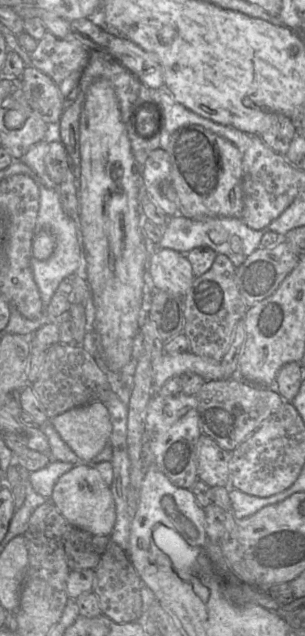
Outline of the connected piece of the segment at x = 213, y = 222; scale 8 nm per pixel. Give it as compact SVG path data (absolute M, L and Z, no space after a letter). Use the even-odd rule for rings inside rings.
M178 213L168 217L164 227L164 234L158 247L169 248L186 254L195 247L209 246L217 254L220 253L226 255L237 268L252 252L260 247L262 232L263 229L254 230L249 228L240 218L208 217L203 219L189 219ZM234 237L241 240L242 248L240 252L234 252L231 247L231 240Z

